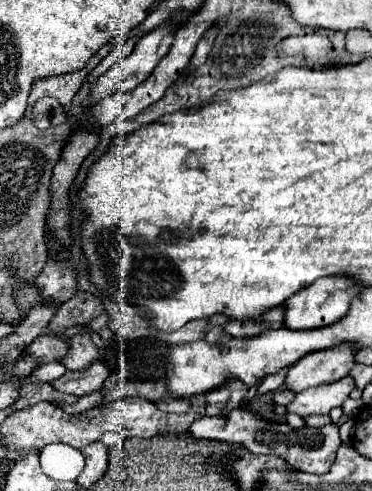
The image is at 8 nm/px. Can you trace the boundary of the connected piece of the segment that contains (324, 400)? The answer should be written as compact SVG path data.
M346 376L338 382L304 390L304 392L296 394L292 404L286 406L286 412L298 414L300 418L306 418L312 414L328 414L332 408L342 406L354 388L356 388L354 380L350 376Z

